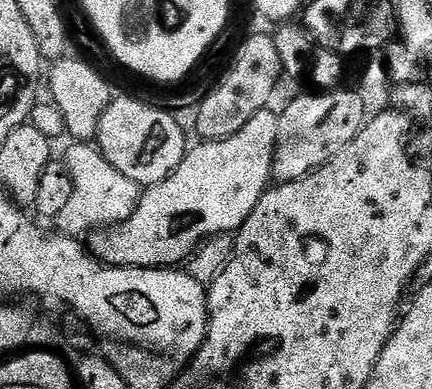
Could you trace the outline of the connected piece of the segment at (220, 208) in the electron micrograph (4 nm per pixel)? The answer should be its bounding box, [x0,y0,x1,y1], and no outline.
[88,109,279,268]

